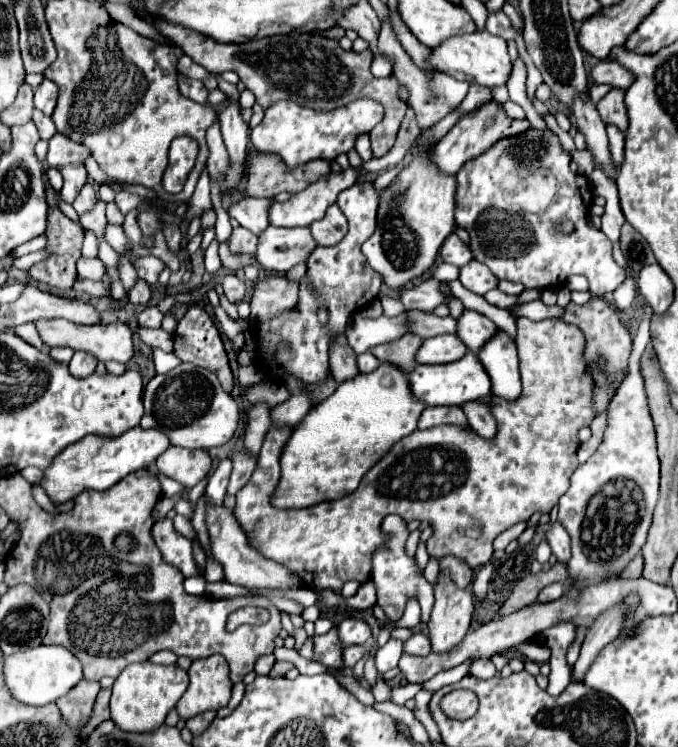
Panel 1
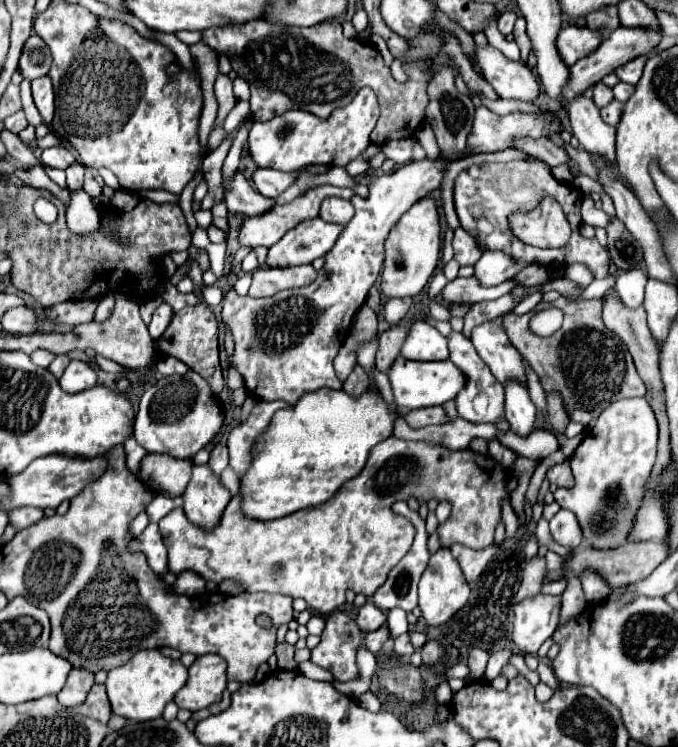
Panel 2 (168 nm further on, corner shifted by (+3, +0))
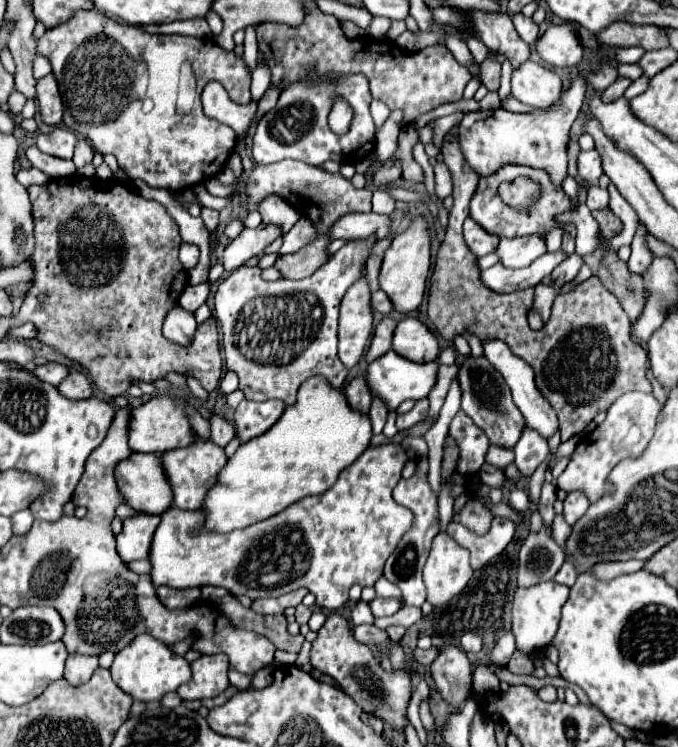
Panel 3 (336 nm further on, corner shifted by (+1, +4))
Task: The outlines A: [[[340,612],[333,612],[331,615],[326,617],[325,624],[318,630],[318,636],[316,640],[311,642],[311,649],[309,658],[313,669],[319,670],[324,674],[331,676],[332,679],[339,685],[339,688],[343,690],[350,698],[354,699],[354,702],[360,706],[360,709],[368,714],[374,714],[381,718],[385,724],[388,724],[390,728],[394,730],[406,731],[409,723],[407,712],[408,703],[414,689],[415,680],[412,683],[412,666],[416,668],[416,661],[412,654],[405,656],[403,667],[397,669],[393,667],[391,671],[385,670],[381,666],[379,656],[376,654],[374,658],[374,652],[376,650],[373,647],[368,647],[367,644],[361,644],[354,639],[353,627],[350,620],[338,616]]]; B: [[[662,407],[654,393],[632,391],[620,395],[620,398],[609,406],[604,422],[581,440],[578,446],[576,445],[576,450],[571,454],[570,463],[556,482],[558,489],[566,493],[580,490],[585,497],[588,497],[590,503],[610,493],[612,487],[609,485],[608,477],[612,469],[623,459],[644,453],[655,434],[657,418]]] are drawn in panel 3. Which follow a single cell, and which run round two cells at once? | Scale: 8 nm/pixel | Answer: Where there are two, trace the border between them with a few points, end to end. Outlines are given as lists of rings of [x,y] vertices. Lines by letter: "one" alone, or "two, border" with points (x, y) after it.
A: one
B: one

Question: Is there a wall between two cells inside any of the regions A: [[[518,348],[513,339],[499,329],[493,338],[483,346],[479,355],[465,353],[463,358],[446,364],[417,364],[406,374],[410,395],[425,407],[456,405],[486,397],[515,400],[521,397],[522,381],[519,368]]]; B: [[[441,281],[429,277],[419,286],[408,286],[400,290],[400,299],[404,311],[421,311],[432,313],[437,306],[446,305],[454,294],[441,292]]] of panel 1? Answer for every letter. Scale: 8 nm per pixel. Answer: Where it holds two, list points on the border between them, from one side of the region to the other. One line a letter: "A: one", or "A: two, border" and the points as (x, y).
A: two, border (478, 355), (480, 364), (489, 379), (491, 395)
B: one

